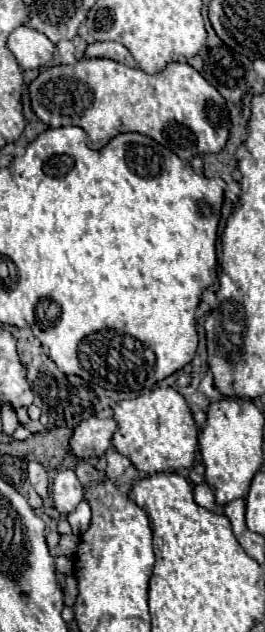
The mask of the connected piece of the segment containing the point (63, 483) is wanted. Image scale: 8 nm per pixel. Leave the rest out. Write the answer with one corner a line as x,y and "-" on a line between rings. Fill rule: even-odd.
58,468
54,484
52,484
54,508
60,514
68,514
68,512
72,512
78,506
78,502
82,498
84,498
82,484
78,482
74,470
70,470
70,468

